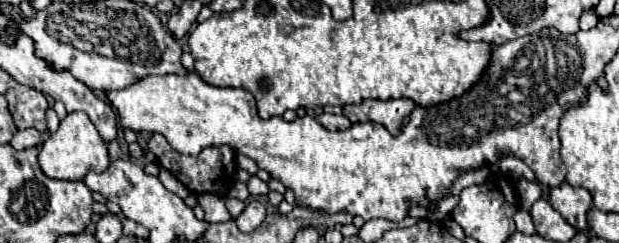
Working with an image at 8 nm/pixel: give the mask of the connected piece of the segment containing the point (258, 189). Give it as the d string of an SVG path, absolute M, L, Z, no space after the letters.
M256 175L250 177L250 181L248 181L248 189L250 189L252 195L268 195L268 193L270 193L270 187L268 187L264 181L260 181Z

